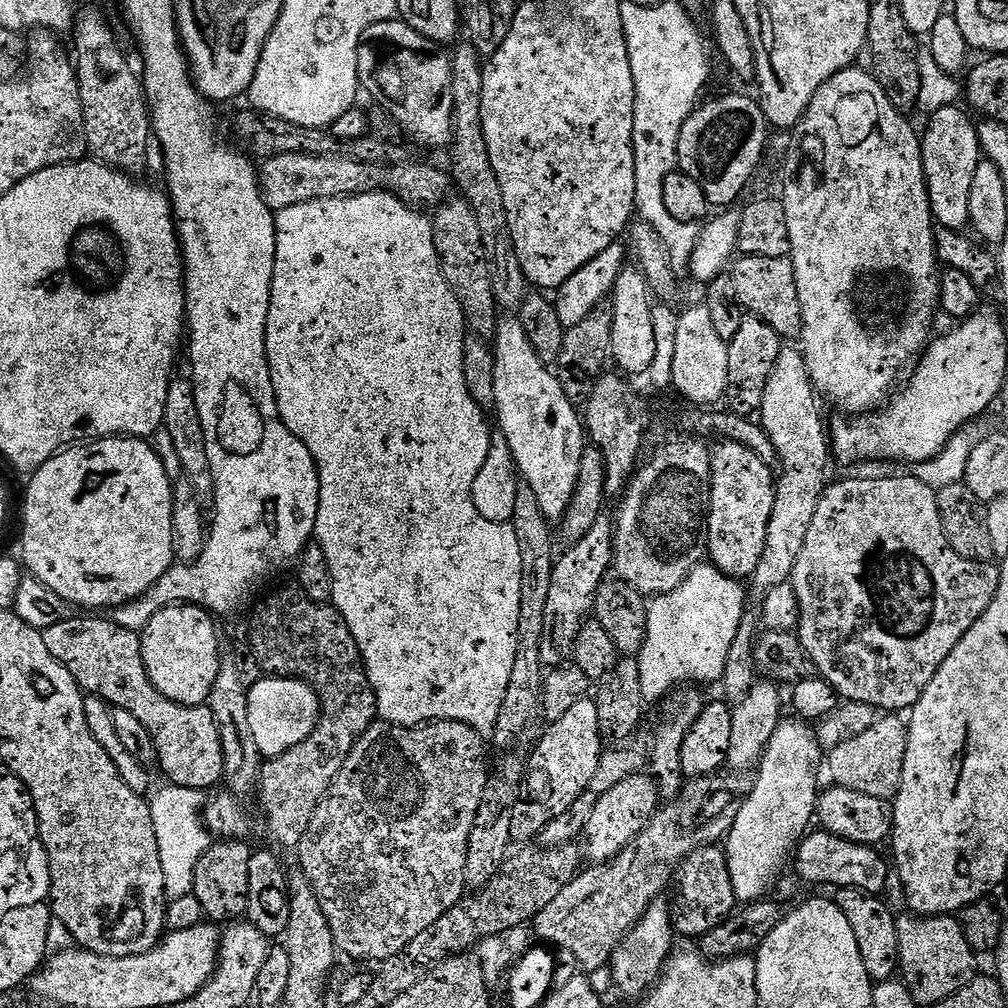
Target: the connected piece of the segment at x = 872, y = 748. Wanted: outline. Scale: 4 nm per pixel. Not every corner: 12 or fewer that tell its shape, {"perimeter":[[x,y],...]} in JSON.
{"perimeter":[[880,719],[838,749],[833,781],[888,802],[908,750],[903,719]]}

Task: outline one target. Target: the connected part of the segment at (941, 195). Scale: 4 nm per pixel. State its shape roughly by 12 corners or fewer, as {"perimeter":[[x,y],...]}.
{"perimeter":[[944,107],[922,136],[933,219],[960,232],[982,161],[977,125]]}

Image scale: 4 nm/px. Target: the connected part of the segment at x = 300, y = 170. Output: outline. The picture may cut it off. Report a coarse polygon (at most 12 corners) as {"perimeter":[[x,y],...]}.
{"perimeter":[[348,154],[278,156],[259,173],[277,213],[319,196],[394,192],[436,206],[432,166],[361,164]]}

